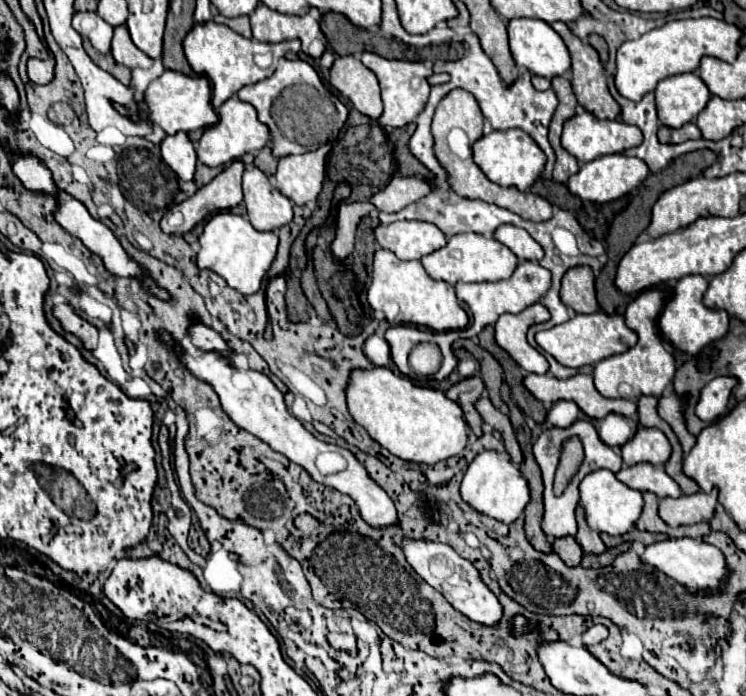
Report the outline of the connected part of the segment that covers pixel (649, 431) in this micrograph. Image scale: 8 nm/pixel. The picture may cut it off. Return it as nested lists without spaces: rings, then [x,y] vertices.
[[[639,428],[635,436],[621,446],[621,458],[627,466],[639,462],[665,464],[671,454],[671,444],[657,428]]]

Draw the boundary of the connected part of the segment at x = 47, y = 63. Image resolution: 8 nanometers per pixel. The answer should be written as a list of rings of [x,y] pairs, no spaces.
[[[31,58],[27,62],[27,76],[35,84],[49,84],[53,80],[53,66],[55,66],[53,58],[47,58],[47,60]]]

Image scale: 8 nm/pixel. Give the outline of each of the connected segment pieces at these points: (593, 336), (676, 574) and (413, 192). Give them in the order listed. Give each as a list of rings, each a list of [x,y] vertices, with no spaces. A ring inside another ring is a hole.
[[[593,312],[593,314],[577,314],[575,318],[553,326],[549,330],[541,330],[535,334],[537,344],[551,354],[559,364],[567,368],[581,368],[585,364],[597,364],[603,358],[621,354],[635,346],[635,332],[631,332],[621,316],[607,316],[605,312]]]
[[[669,538],[669,540],[663,540],[663,542],[655,542],[655,544],[647,546],[641,560],[659,568],[659,570],[663,570],[667,576],[679,580],[681,584],[689,586],[691,592],[701,592],[701,590],[707,590],[707,588],[719,590],[721,582],[727,576],[723,552],[719,552],[719,548],[715,548],[715,546],[711,546],[703,540],[693,540],[693,538]]]
[[[395,174],[383,190],[371,196],[371,204],[375,204],[383,212],[399,212],[401,208],[421,200],[429,192],[431,186],[423,178]]]

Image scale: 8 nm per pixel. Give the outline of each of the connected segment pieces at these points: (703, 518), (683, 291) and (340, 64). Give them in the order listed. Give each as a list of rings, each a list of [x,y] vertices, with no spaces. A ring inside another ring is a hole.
[[[699,490],[697,494],[691,496],[681,494],[679,498],[663,498],[659,502],[659,516],[669,526],[709,522],[715,514],[715,506],[717,506],[717,490],[709,494]]]
[[[685,276],[681,278],[669,300],[665,302],[665,308],[659,316],[659,328],[663,332],[663,336],[677,348],[677,350],[685,350],[687,354],[695,356],[701,352],[701,348],[705,348],[707,344],[723,338],[727,334],[729,328],[729,316],[723,310],[709,310],[703,306],[703,294],[707,290],[707,280],[703,276]]]
[[[335,56],[329,70],[329,86],[345,96],[355,110],[377,120],[383,112],[377,76],[357,56]]]

